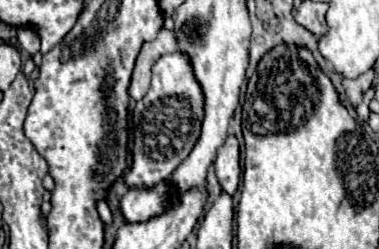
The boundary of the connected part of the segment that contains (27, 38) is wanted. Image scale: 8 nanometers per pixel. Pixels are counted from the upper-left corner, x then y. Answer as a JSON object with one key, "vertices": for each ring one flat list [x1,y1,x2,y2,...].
{"vertices":[[30,26,18,27,16,37,22,50,27,49,33,56,40,48,40,39,37,32]]}

